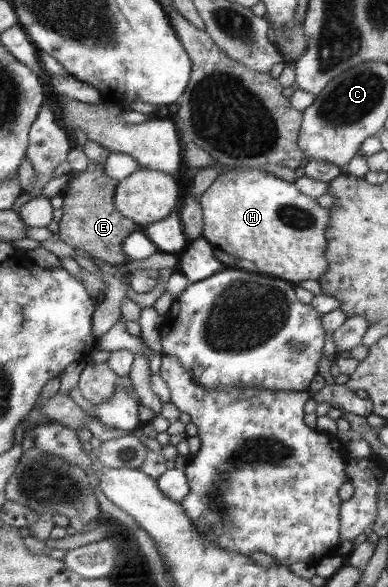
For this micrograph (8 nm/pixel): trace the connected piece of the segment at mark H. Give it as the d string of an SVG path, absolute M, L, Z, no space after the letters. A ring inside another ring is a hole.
M255 168L233 169L218 175L200 196L200 206L203 208L203 234L217 254L223 257L225 253L247 259L257 265L263 274L279 278L286 282L307 281L320 277L328 269L325 253L328 247L326 229L328 227L329 211L301 192L294 182L281 181L269 171Z

